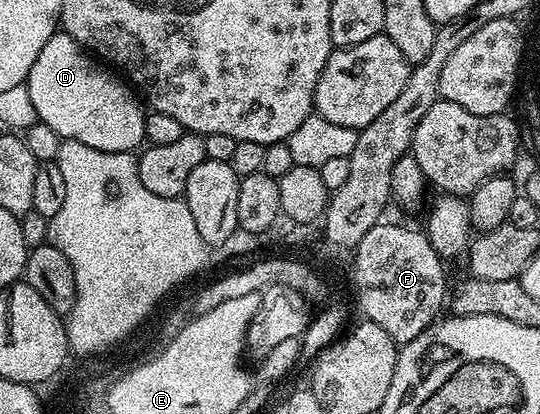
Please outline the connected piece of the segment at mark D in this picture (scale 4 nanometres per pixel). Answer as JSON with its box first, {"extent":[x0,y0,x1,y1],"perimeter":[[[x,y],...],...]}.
{"extent":[25,30,148,152],"perimeter":[[[59,30],[44,42],[25,86],[38,120],[52,126],[63,140],[84,142],[84,146],[105,152],[134,152],[146,140],[148,112],[135,89],[99,63],[67,32]]]}

